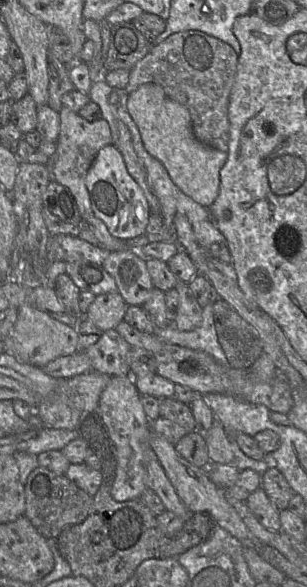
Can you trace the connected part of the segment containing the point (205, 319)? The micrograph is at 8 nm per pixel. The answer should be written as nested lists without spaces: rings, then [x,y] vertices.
[[[212,305],[202,308],[202,322],[196,329],[179,331],[173,324],[170,324],[166,328],[156,329],[155,334],[165,343],[204,351],[214,357],[220,364],[228,365],[215,331]]]

